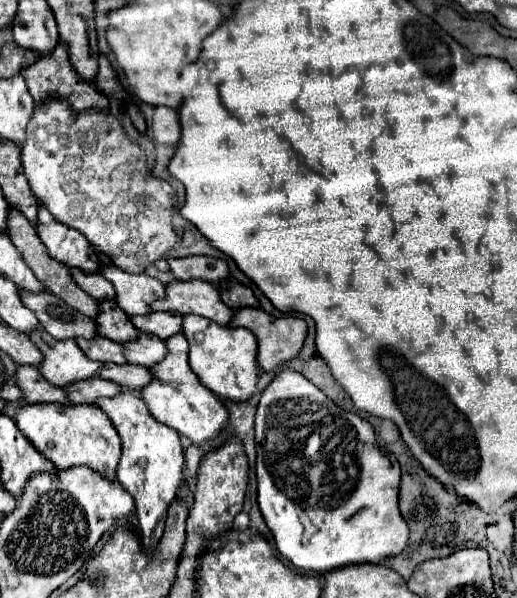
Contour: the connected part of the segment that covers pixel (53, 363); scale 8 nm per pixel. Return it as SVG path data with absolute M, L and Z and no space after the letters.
M37 330L37 334L29 334L33 344L41 350L45 362L41 362L39 372L53 384L53 386L67 386L69 382L87 380L97 376L101 362L93 362L81 354L77 342L57 342L45 330Z

